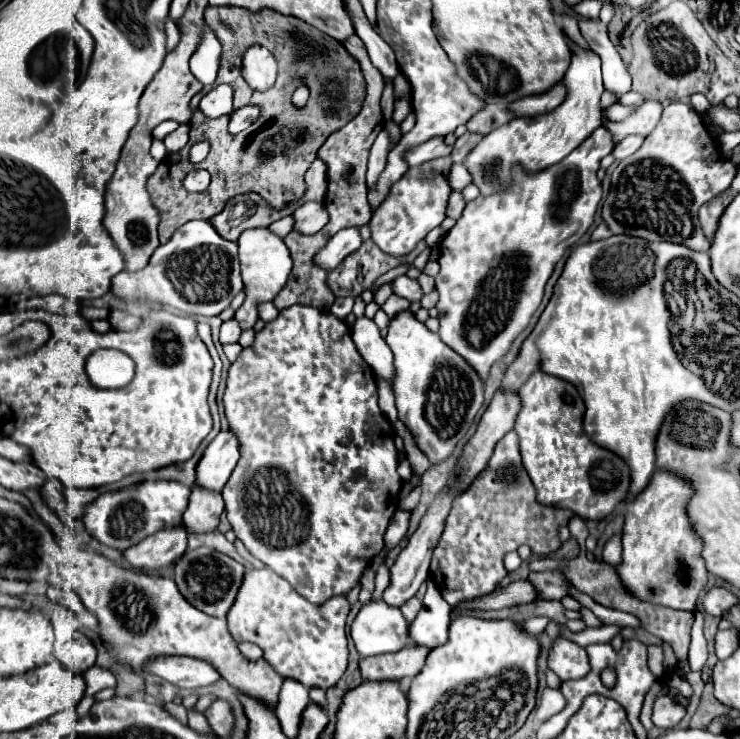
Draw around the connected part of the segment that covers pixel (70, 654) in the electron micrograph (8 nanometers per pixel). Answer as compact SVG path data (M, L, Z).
M76 632L74 638L70 638L64 644L58 644L54 648L54 658L58 658L68 670L82 674L96 662L96 648L88 636L82 632Z

